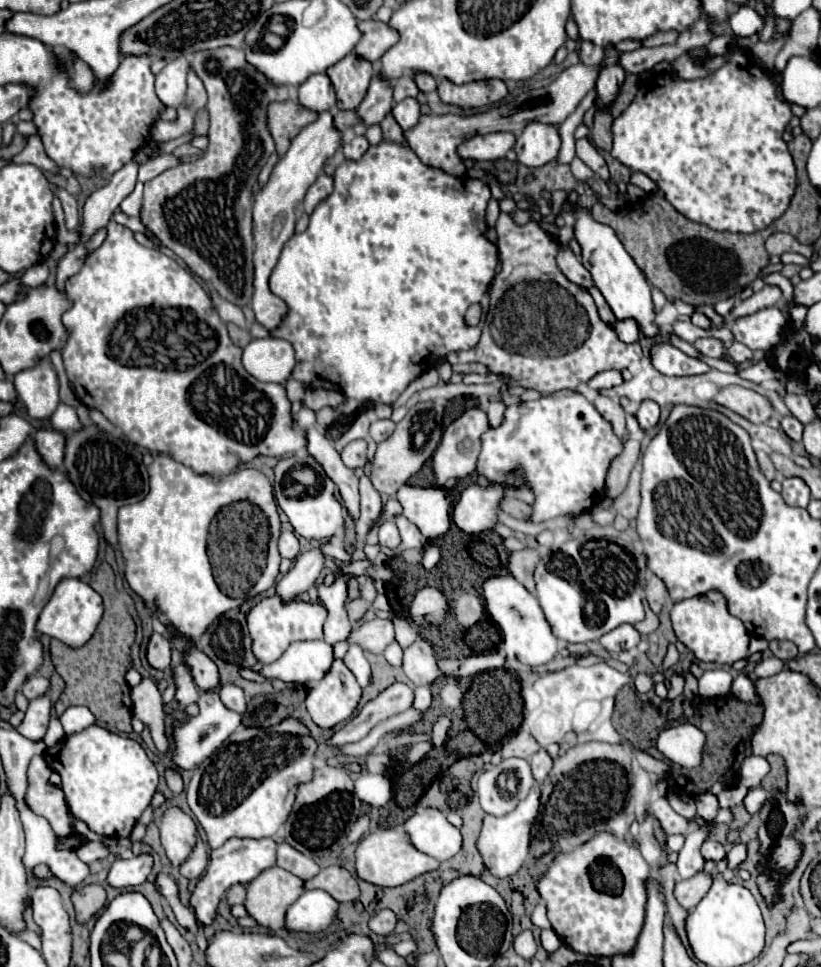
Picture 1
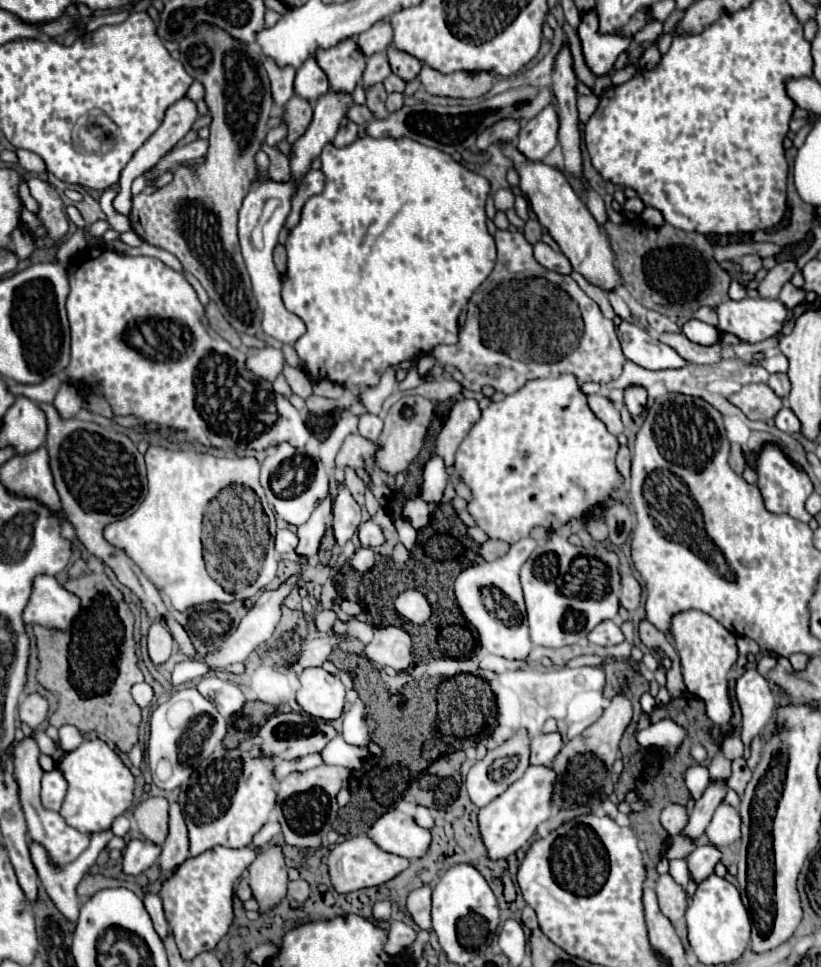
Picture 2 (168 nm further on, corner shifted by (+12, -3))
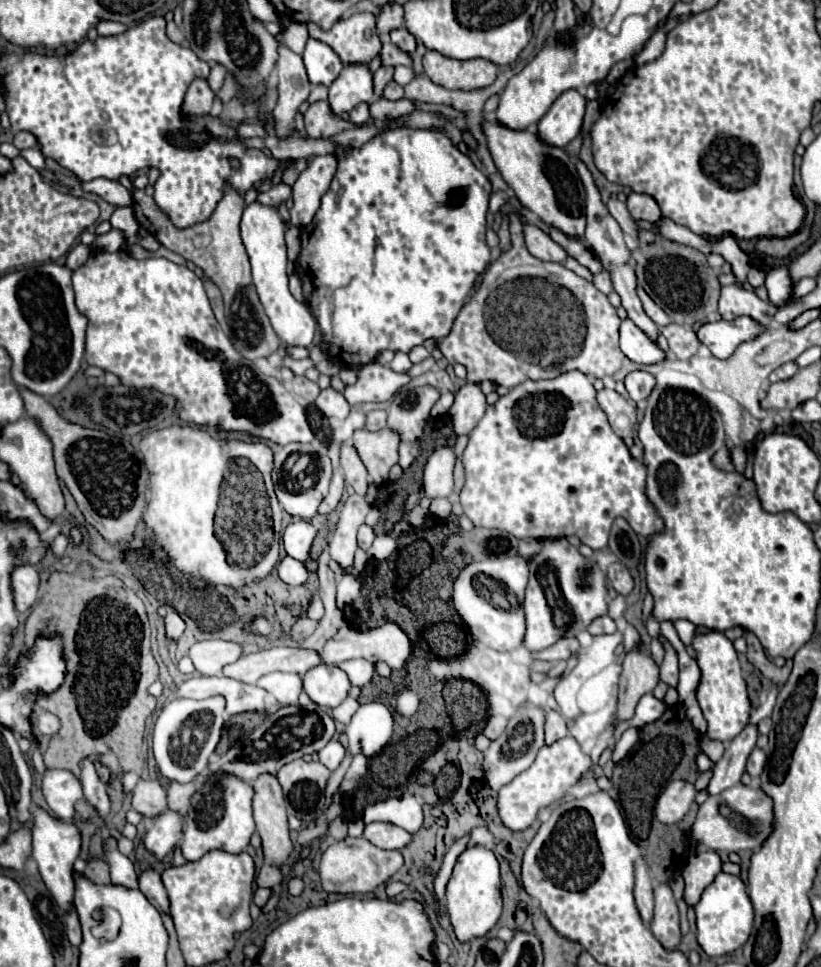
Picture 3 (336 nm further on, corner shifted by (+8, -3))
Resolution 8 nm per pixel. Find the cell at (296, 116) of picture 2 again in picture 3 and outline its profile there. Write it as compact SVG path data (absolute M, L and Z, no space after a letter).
M327 102L311 104L309 110L303 114L303 118L305 118L307 136L311 136L311 138L329 138L343 130L357 128L357 124L353 124L351 120L337 116Z

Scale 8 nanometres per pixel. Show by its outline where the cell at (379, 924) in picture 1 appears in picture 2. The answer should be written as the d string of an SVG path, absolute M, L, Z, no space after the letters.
M387 900L377 902L377 904L373 906L373 920L375 920L377 924L387 922L387 920L389 920L389 914L391 914L391 904L389 904Z

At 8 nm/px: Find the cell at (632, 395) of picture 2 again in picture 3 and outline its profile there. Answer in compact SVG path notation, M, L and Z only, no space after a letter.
M633 370L625 378L625 388L627 388L631 400L635 400L635 402L645 400L653 386L655 386L655 376L649 372L643 372L643 370Z

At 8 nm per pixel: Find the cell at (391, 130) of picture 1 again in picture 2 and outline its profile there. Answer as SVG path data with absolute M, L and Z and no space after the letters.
M383 84L367 90L367 108L373 112L375 120L383 120L389 116L387 108L385 108L385 98L387 98L387 94L383 90Z

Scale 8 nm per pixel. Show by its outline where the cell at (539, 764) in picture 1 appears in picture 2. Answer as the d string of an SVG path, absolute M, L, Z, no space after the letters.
M559 732L557 734L539 734L531 742L529 764L531 766L549 766L551 760L555 758L555 754L561 750L561 746L563 746L563 742L561 742Z

